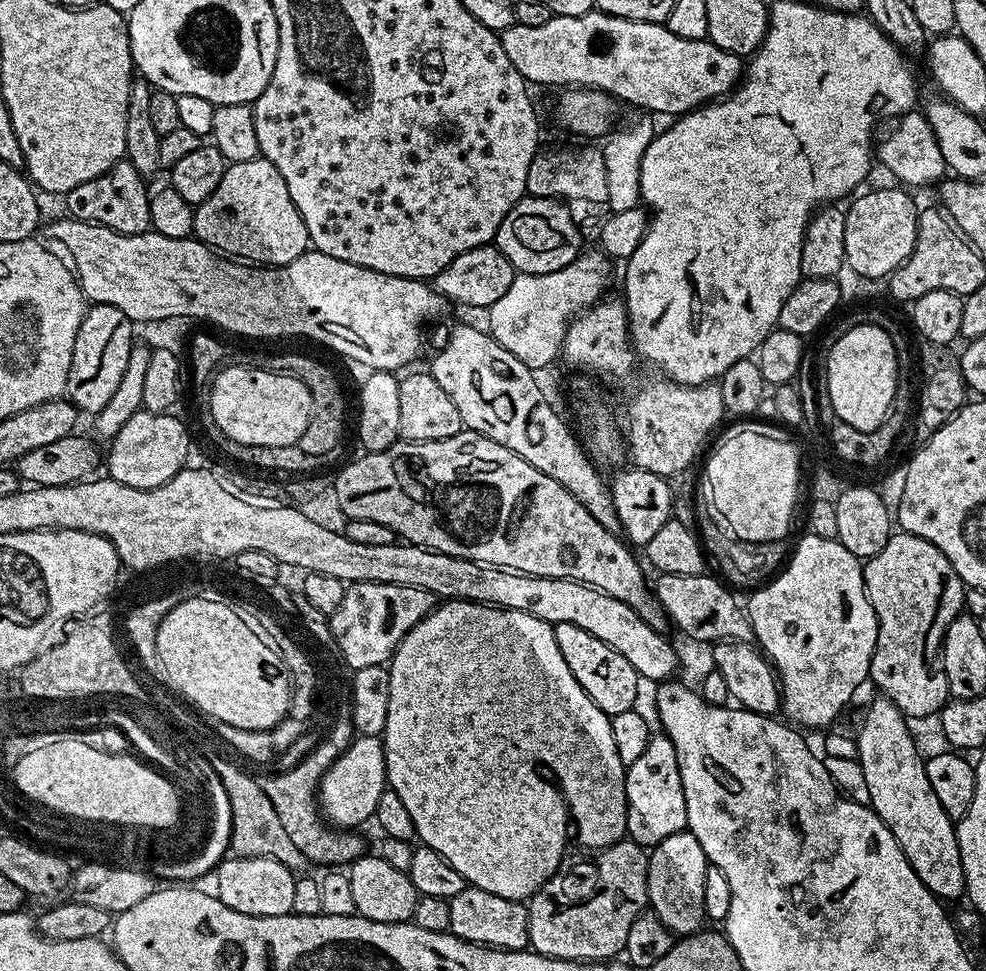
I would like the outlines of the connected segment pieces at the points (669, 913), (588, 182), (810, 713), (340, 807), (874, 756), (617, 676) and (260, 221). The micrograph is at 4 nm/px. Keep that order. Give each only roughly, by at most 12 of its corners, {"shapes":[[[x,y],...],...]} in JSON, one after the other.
{"shapes":[[[687,830],[651,849],[648,902],[677,937],[705,927],[709,866]],[[603,147],[537,151],[527,195],[567,204],[582,230],[610,215]],[[804,534],[749,596],[783,715],[824,729],[878,638],[861,557]],[[357,735],[320,779],[327,823],[356,830],[376,815],[384,741]],[[891,700],[854,732],[867,803],[941,901],[966,889],[957,825]],[[582,626],[554,627],[558,650],[609,718],[637,707],[642,677]],[[263,158],[228,164],[195,205],[195,239],[279,266],[309,251],[306,222]]]}

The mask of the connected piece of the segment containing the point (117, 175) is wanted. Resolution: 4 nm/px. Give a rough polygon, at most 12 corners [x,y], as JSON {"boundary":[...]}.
{"boundary":[[128,159],[66,193],[67,215],[150,228],[150,188]]}

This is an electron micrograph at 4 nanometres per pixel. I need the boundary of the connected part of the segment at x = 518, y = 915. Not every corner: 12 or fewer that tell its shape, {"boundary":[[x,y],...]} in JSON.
{"boundary":[[466,886],[448,931],[484,948],[529,947],[527,903]]}

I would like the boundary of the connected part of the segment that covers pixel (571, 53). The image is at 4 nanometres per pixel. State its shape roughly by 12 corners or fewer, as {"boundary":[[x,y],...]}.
{"boundary":[[593,10],[499,33],[529,85],[679,118],[741,57]]}

